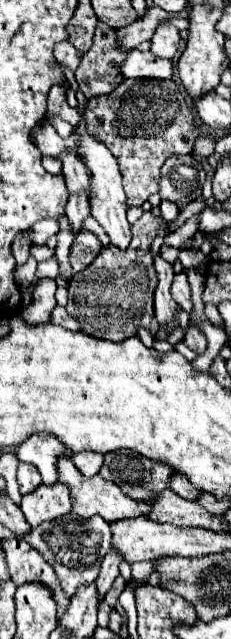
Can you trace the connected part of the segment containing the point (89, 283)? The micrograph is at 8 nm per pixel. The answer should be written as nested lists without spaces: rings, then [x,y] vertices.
[[[151,211],[144,212],[141,218],[131,226],[133,239],[126,251],[120,251],[114,245],[104,247],[100,251],[100,255],[94,259],[92,267],[88,267],[82,273],[72,277],[72,281],[68,285],[70,301],[68,301],[66,309],[74,319],[78,319],[78,323],[82,325],[82,331],[86,335],[106,339],[106,341],[124,341],[124,339],[136,335],[138,327],[150,325],[150,321],[154,319],[154,289],[156,289],[156,271],[152,265],[150,245],[156,237],[158,228],[163,224],[169,232],[170,222],[166,222],[162,218],[157,219]]]

